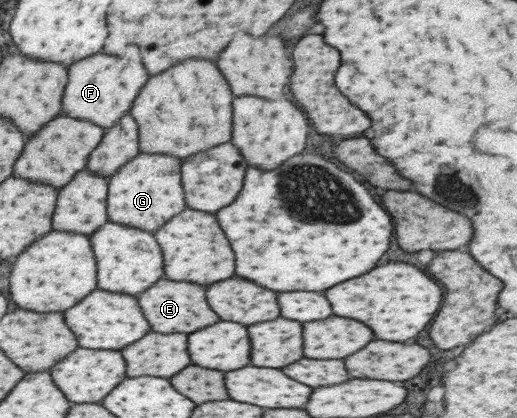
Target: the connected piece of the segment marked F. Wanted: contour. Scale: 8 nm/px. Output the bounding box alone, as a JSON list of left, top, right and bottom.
[63,45,149,130]

